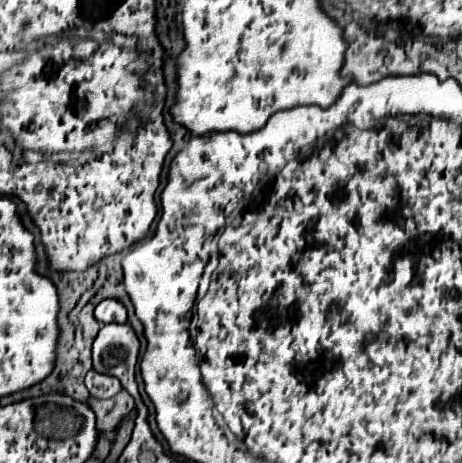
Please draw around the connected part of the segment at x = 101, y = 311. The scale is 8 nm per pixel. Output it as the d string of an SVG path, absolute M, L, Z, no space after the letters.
M104 299L96 307L96 319L100 323L126 323L126 307L116 299Z

